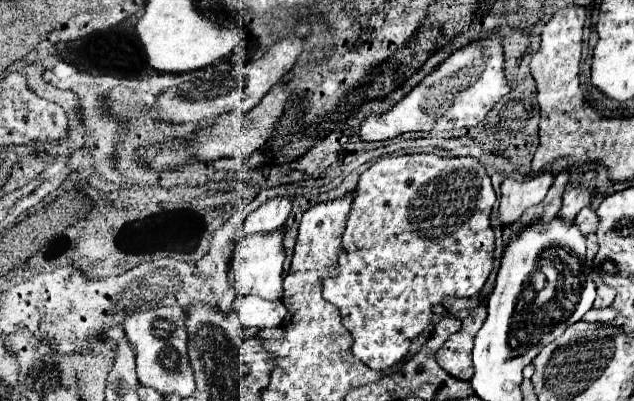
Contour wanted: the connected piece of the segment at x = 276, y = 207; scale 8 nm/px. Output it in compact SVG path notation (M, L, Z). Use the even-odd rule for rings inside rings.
M289 196L267 200L253 214L249 214L247 222L237 232L235 242L239 242L241 238L245 238L249 234L255 234L255 232L271 232L271 230L279 228L281 224L285 224L285 220L291 212L291 206L293 206L293 198L289 198Z

